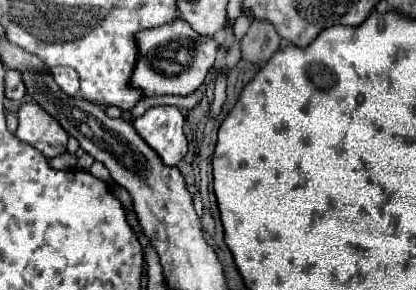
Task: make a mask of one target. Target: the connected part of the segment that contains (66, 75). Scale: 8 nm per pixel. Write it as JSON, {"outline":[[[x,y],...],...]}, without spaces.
{"outline":[[[54,66],[50,72],[52,72],[56,84],[58,84],[66,94],[70,94],[70,96],[78,94],[80,82],[78,82],[78,74],[76,74],[72,68],[68,68],[68,66]]]}

